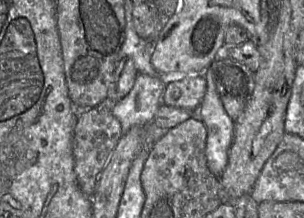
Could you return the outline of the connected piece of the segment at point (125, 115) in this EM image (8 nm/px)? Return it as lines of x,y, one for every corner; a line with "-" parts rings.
138,74
130,92
121,100
111,103
111,112
121,124
122,134
127,133
134,126
150,124
162,102
165,83
159,77

